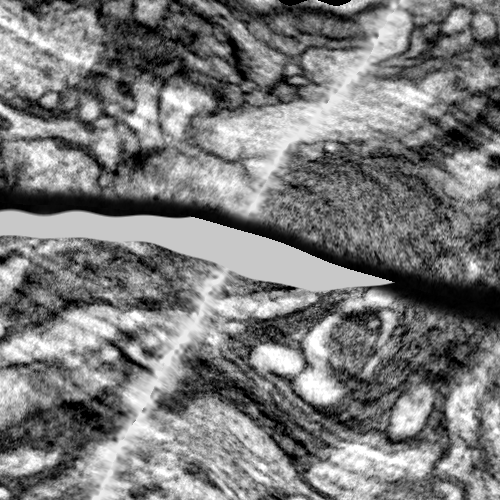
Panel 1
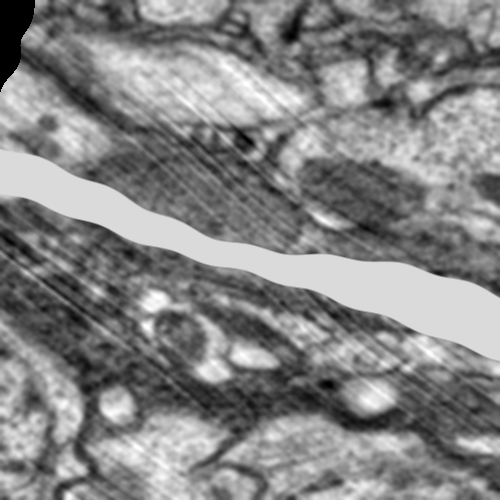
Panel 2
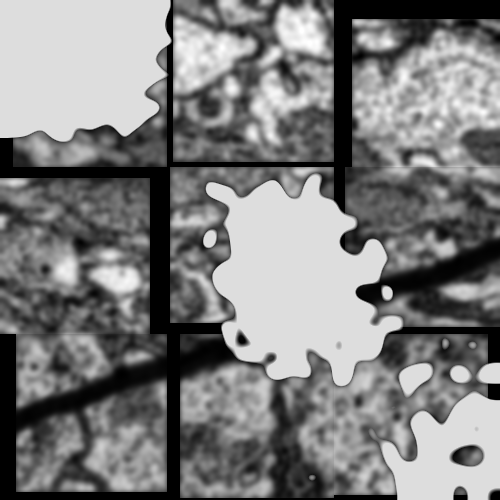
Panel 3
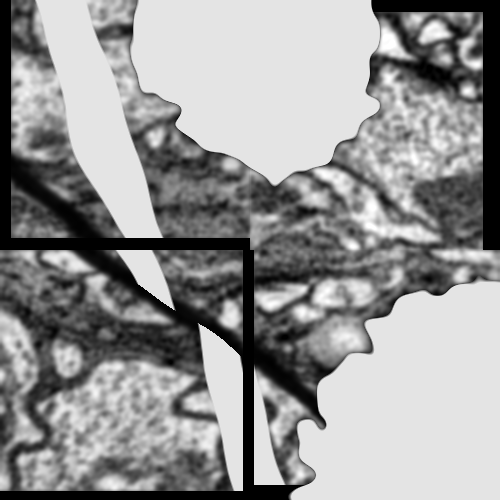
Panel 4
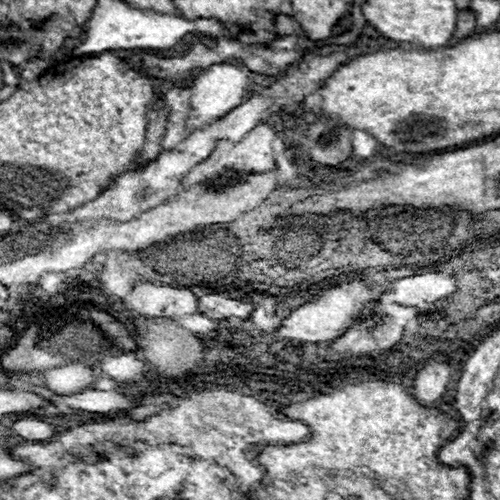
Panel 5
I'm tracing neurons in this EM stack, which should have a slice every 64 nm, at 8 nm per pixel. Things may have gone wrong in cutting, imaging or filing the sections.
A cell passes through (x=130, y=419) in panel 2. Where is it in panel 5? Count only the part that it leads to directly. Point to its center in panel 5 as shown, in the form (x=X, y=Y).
(x=431, y=382)

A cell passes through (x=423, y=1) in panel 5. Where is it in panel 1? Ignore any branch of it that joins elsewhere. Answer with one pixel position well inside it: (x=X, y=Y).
(x=334, y=70)

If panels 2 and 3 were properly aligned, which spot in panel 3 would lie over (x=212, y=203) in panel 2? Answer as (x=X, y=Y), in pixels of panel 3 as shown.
(x=187, y=174)

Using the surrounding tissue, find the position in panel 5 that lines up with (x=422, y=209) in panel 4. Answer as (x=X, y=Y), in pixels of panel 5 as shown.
(x=72, y=194)

